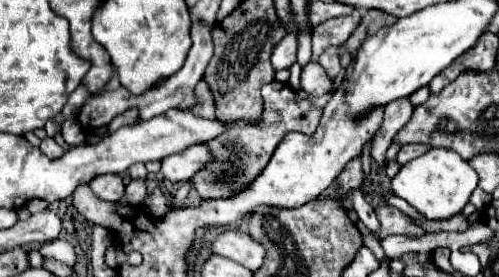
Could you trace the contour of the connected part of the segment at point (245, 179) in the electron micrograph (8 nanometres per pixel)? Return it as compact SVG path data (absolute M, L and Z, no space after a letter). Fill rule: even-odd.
M272 80L262 88L264 98L264 116L262 126L246 126L244 122L234 122L234 126L226 126L226 134L220 138L210 140L206 146L210 148L210 166L204 166L194 174L192 188L198 192L202 200L216 200L216 198L230 198L242 192L270 162L272 152L276 150L278 142L284 138L288 130L298 130L302 134L312 134L320 122L322 110L312 106L304 94L294 92L288 84Z

